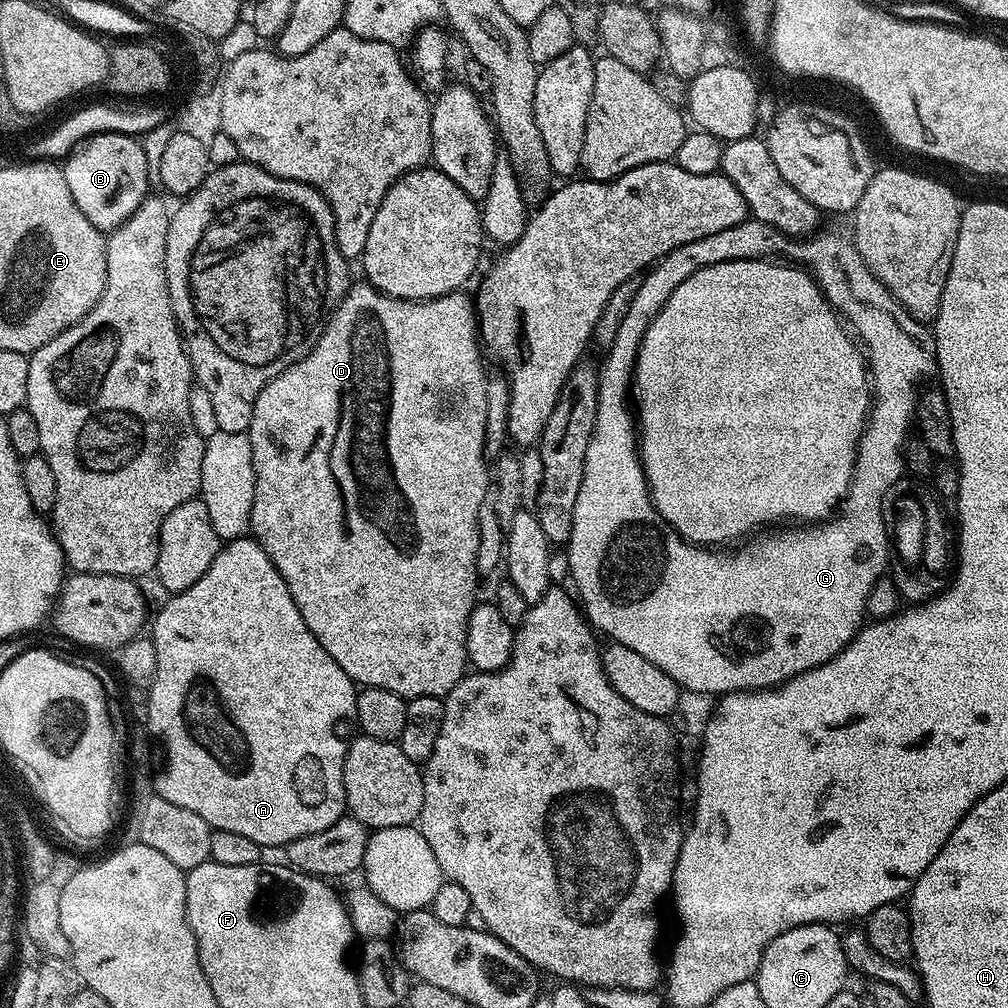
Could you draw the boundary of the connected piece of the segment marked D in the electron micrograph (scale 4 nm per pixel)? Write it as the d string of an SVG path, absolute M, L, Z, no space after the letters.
M367 282L353 283L347 294L342 298L342 302L336 308L331 309L326 323L323 325L318 342L297 364L292 364L285 372L275 376L266 387L258 394L254 402L254 414L250 418L250 426L247 435L250 438L250 450L254 454L254 474L256 475L256 485L254 486L254 500L250 510L251 535L266 550L270 562L282 574L286 586L290 590L290 598L294 598L294 606L298 606L298 614L302 614L302 622L310 626L310 634L322 642L322 650L346 670L346 674L352 679L353 684L366 688L381 688L390 690L394 694L404 697L405 701L413 700L419 696L439 696L441 698L448 695L456 683L466 675L469 667L468 651L466 650L466 630L468 629L468 619L473 608L478 603L476 597L476 559L478 558L478 542L480 541L480 509L485 507L486 497L490 492L490 464L484 459L484 439L486 438L486 386L488 385L489 373L484 372L484 360L480 357L482 344L478 339L478 317L474 307L474 300L471 295L467 296L467 291L461 290L451 292L445 296L435 296L432 300L399 300L393 296L387 296L385 292L379 292Z

